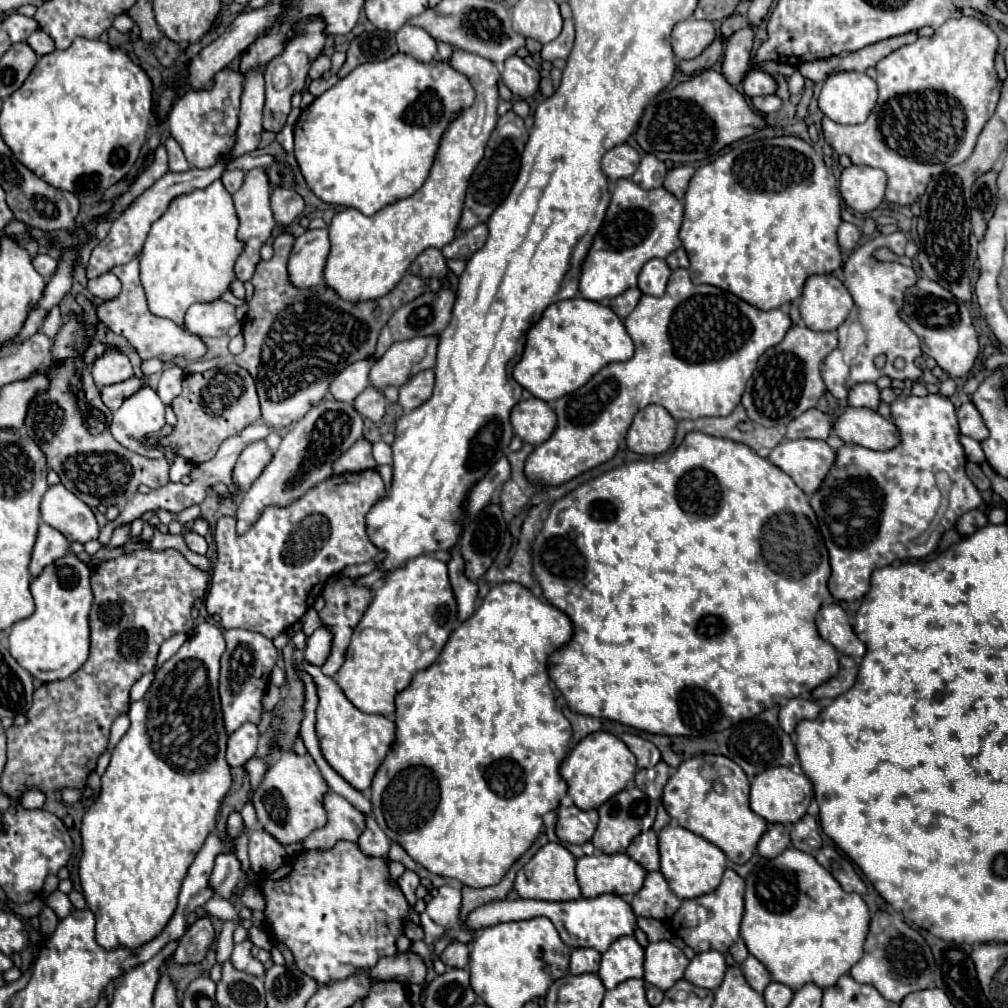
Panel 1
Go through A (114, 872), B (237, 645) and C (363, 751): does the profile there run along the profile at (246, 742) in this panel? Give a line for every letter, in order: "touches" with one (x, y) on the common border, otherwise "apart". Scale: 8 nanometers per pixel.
A: touches (225, 752)
B: touches (241, 725)
C: apart

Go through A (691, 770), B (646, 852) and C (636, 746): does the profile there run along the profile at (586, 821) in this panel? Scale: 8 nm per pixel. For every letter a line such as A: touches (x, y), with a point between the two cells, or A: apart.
A: apart
B: apart
C: apart

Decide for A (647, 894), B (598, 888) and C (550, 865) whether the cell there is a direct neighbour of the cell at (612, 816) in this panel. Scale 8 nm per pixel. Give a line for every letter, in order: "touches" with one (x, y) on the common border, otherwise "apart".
A: apart
B: touches (610, 853)
C: apart

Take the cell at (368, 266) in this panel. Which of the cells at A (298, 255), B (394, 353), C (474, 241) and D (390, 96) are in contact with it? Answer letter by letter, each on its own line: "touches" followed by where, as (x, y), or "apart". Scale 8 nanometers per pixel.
A: touches (327, 255)
B: apart
C: touches (450, 241)
D: touches (437, 148)

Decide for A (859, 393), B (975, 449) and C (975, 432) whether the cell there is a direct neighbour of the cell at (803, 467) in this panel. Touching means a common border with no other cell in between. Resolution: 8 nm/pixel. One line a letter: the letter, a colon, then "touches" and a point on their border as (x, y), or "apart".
A: apart
B: apart
C: apart

